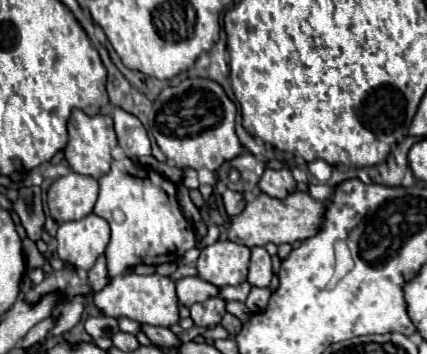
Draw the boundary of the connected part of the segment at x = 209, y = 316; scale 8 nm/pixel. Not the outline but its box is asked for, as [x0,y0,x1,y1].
[189,297,225,327]

